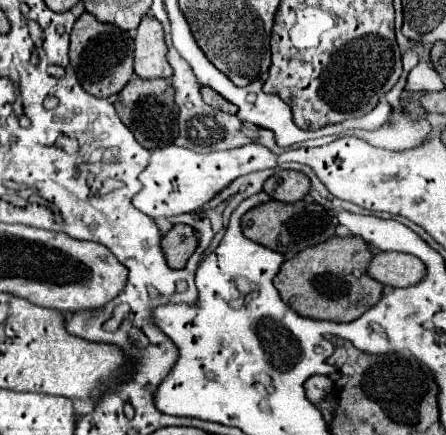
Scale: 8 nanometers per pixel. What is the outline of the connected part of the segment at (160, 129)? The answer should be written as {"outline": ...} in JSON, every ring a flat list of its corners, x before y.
{"outline":[[132,79,116,97,114,107,122,123,136,135,146,149,164,147,178,137,178,105,174,101,174,87,166,79]]}

